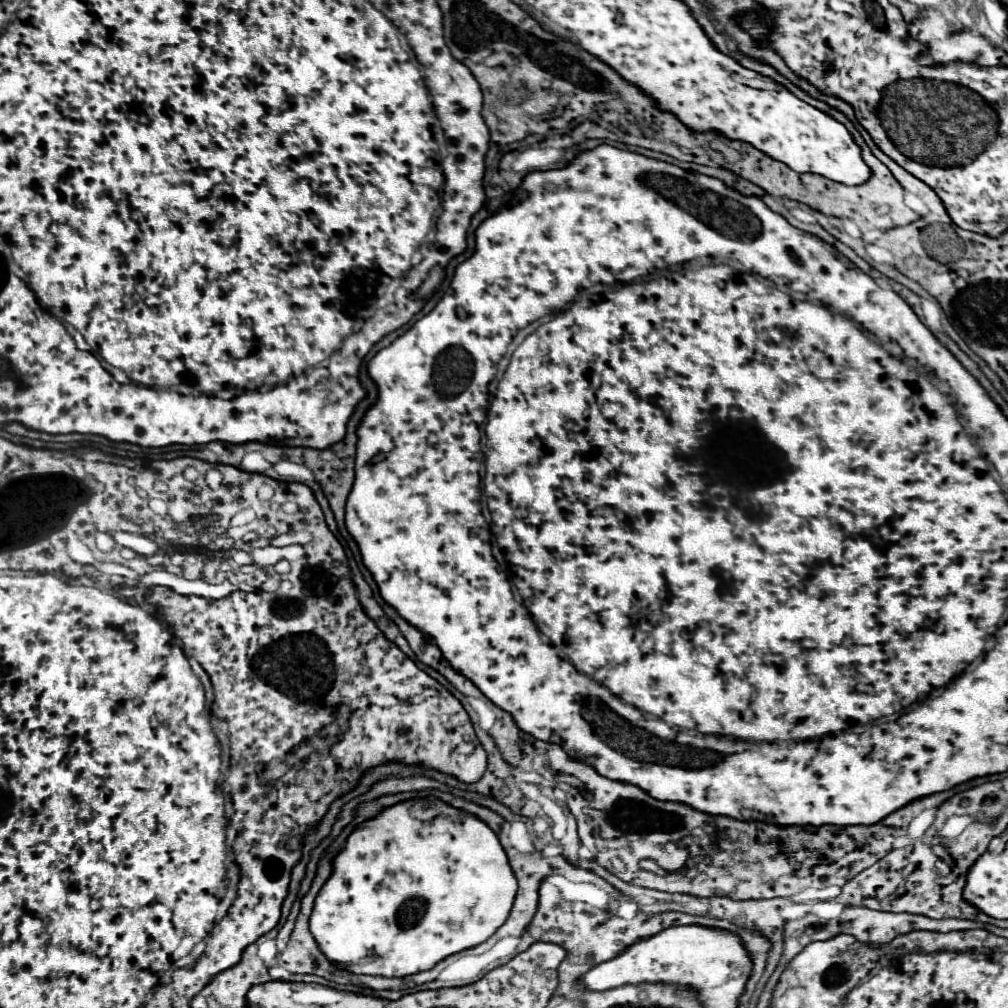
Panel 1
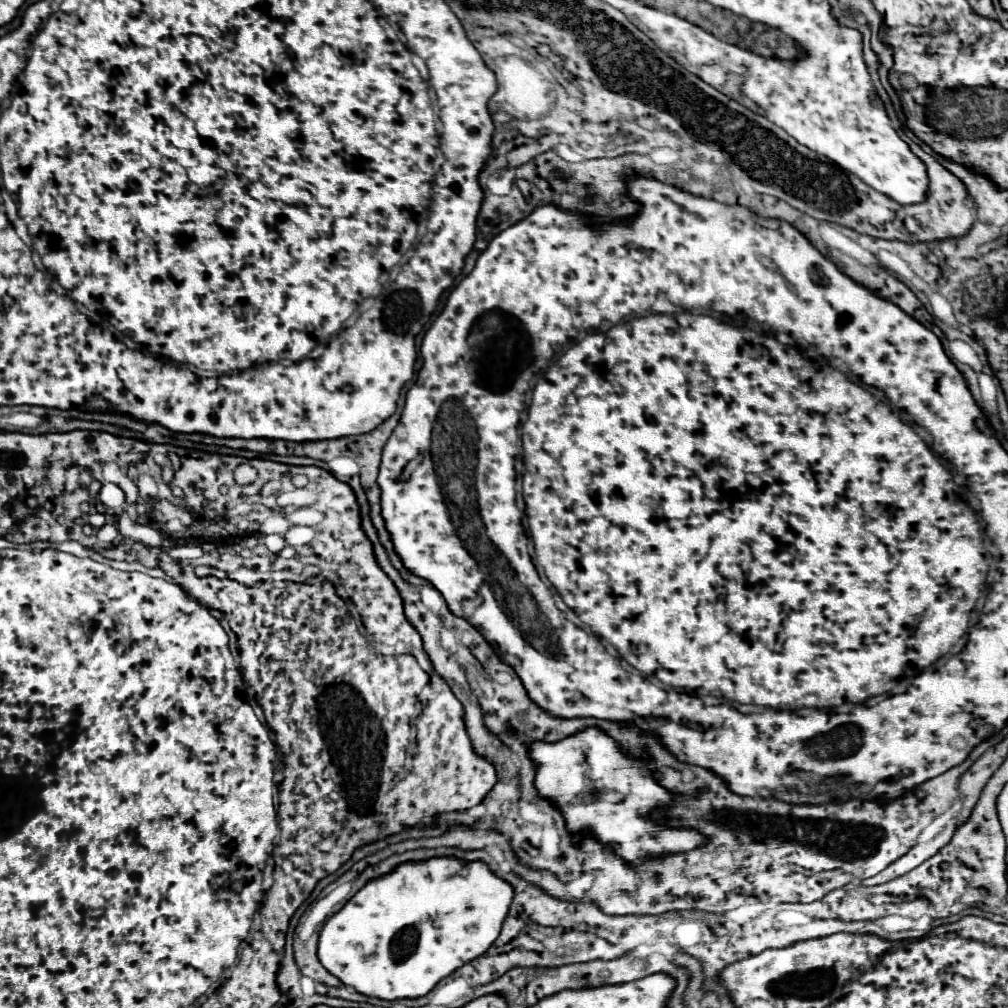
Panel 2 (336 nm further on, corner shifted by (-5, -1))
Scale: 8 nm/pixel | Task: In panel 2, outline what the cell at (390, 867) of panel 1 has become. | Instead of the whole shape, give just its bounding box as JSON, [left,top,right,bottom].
[318,858,512,1000]

